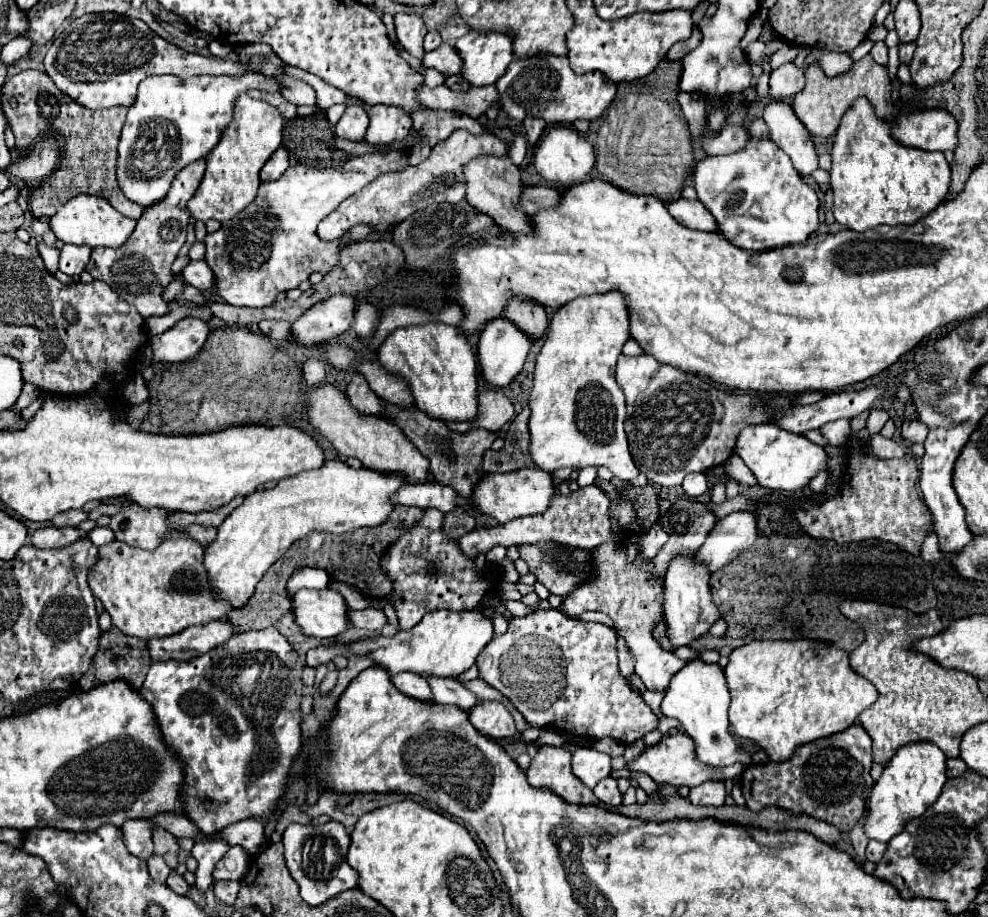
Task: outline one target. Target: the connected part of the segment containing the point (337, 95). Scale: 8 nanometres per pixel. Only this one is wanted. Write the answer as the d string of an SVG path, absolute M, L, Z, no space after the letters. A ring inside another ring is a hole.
M289 65L284 66L284 72L289 76L308 82L316 90L316 104L322 110L328 110L334 104L346 104L346 100L348 100L348 96L342 94L342 90L338 90L338 88L322 82L318 76L312 76L312 74L304 72L304 70Z

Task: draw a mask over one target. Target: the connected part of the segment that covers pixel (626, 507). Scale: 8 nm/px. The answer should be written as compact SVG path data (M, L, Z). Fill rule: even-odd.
M618 496L616 500L610 502L610 520L614 522L614 538L590 550L592 556L590 578L578 584L568 596L562 598L560 610L568 616L580 616L584 612L594 612L594 610L608 614L616 626L618 636L626 642L626 648L636 662L636 674L642 678L644 686L648 690L666 690L670 678L680 668L684 668L686 662L680 660L674 652L664 650L652 634L654 626L662 622L664 582L646 582L646 566L650 566L650 560L644 560L640 552L636 560L632 560L630 564L626 562L628 538L636 534L632 528L634 518L638 518L638 510L634 510L634 502L630 502L630 498Z

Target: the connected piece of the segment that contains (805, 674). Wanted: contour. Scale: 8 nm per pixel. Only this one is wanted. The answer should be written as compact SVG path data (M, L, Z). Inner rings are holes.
M762 640L762 642L748 642L746 646L736 648L730 654L730 662L726 666L728 690L732 696L730 704L730 726L732 730L742 736L750 738L766 750L768 758L772 760L786 760L794 754L794 748L842 732L850 724L854 724L862 710L876 702L878 692L874 684L854 674L850 670L848 652L822 642L822 640Z

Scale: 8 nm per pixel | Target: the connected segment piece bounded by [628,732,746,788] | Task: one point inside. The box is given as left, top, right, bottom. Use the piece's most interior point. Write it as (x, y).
(673, 760)

